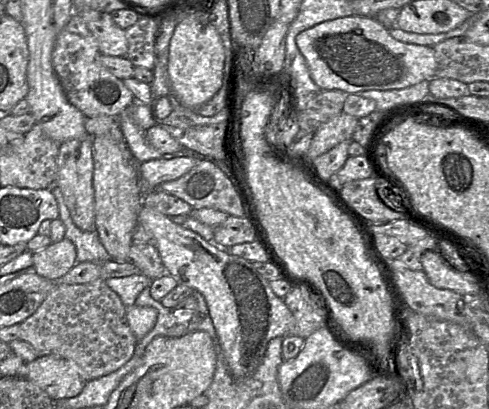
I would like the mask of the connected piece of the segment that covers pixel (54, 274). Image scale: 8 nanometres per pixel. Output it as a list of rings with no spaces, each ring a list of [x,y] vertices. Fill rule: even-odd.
[[[64,238],[58,243],[32,252],[35,273],[49,280],[64,276],[76,264],[75,245]]]

